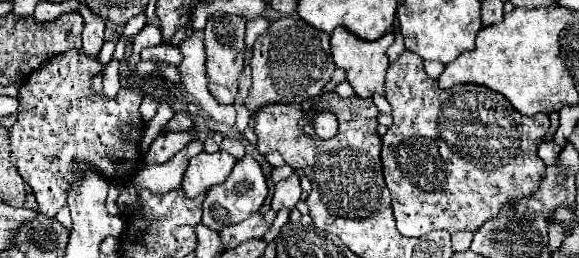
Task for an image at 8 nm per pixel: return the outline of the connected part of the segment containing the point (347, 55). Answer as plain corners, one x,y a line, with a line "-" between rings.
337,27
333,31
333,35
331,35
333,61
337,67
347,71
347,81
355,89
355,95
359,95
359,97
373,97
375,93
385,95
385,73
389,67
387,49
391,45
393,45
393,33
387,33
377,41
367,41
367,39
359,39
345,27

